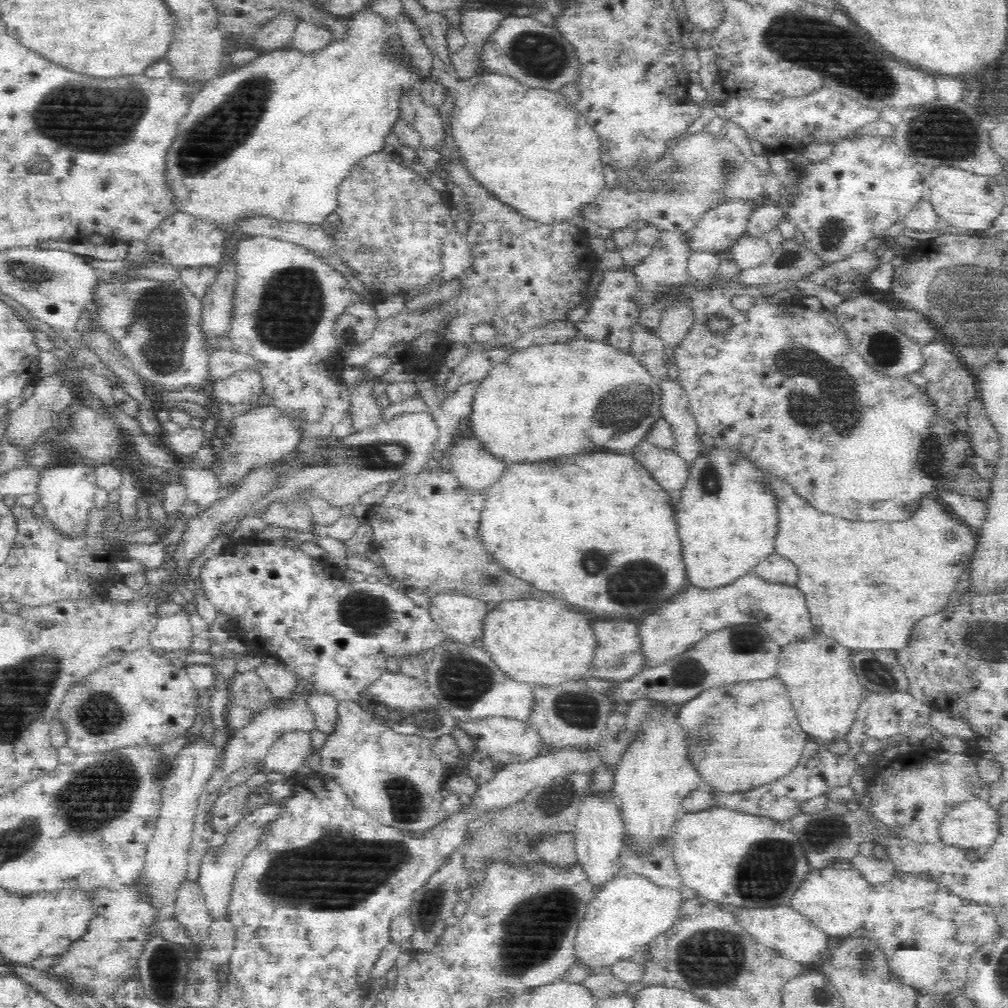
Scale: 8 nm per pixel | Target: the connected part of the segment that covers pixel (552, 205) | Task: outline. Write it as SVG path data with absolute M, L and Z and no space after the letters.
M484 70L468 78L458 78L446 90L453 100L447 120L449 136L455 150L462 154L464 168L484 190L498 202L510 206L516 214L544 225L566 221L579 212L582 204L590 204L596 192L605 186L597 134L588 128L584 115L580 116L575 105L566 102L560 92L526 88L524 108L524 98L522 102L518 100L516 82L512 78Z

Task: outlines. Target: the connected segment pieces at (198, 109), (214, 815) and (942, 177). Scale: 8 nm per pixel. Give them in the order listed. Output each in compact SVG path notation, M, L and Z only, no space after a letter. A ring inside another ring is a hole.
M369 6L351 13L352 18L346 20L344 38L332 38L322 50L316 52L302 52L298 49L282 48L274 51L263 52L250 62L240 67L228 67L224 73L203 83L203 88L192 99L188 114L184 116L178 128L178 134L167 152L166 168L168 185L174 195L176 210L198 217L200 220L216 223L222 230L232 226L230 220L238 216L276 216L278 220L286 222L300 222L300 224L322 224L330 214L338 208L338 186L350 174L352 166L358 164L364 156L380 152L384 148L386 136L392 132L394 124L401 117L401 99L406 92L416 89L422 82L412 58L404 50L399 35L394 34L386 17L372 11Z
M245 784L222 791L210 810L211 831L225 835L246 813L249 794Z
M936 166L930 172L932 182L929 185L927 200L932 202L938 220L942 226L952 228L955 232L985 231L991 228L992 220L1000 214L1006 205L1004 186L996 186L994 178L986 178L986 175L976 176L961 168L952 166ZM1002 190L1002 192L1000 192Z

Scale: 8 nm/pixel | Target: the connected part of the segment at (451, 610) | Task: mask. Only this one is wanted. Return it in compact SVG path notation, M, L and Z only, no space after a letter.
M441 592L431 599L429 612L451 642L472 644L482 636L486 604L460 592Z

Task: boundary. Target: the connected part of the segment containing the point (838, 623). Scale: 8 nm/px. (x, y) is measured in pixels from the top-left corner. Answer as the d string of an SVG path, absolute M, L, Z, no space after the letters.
M772 478L772 490L778 496L778 512L780 512L780 526L778 526L778 536L776 536L776 552L786 556L788 560L792 560L798 566L798 570L800 570L798 588L806 594L806 604L808 604L808 610L810 610L810 616L812 616L812 624L818 626L822 634L832 636L838 644L842 644L842 646L846 646L850 650L896 650L897 652L898 650L906 649L911 644L910 632L912 632L912 628L922 618L932 616L932 614L940 614L948 606L950 596L958 588L960 576L966 570L966 564L968 564L973 555L976 537L974 529L960 522L937 498L936 500L923 499L920 502L920 510L910 520L906 520L906 522L890 522L890 524L888 522L872 522L872 524L864 524L864 522L838 520L838 518L832 518L828 514L822 514L822 512L814 510L804 498L800 498L794 492L794 488L790 484L786 484L780 478Z

